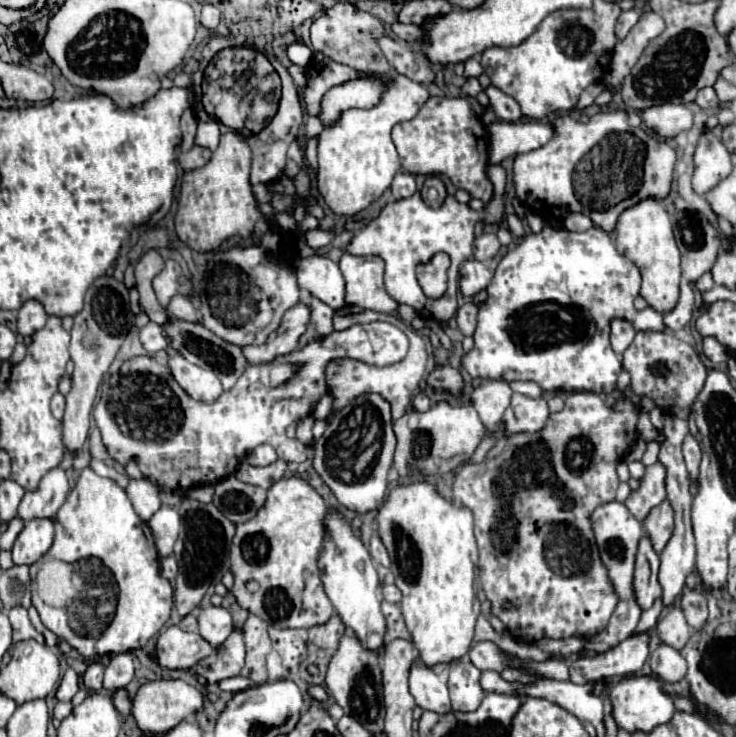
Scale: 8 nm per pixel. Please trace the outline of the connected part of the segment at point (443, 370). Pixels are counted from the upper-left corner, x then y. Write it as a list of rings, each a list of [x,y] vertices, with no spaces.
[[[438,366],[438,368],[430,374],[428,384],[434,386],[434,388],[448,390],[448,392],[452,392],[452,394],[460,394],[464,382],[462,382],[462,374],[460,374],[456,368]]]

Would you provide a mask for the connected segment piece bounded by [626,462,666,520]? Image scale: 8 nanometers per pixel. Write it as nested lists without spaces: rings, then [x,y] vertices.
[[[660,462],[652,464],[644,478],[640,480],[640,488],[636,492],[630,494],[630,498],[626,500],[626,506],[628,510],[638,518],[638,520],[644,520],[646,514],[650,514],[650,510],[654,506],[658,506],[664,498],[666,498],[666,490],[664,490],[664,476],[666,476],[666,470]]]

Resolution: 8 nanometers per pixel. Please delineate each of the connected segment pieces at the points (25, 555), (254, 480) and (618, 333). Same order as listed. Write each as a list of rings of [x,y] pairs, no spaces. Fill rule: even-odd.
[[[34,518],[24,524],[24,530],[18,534],[12,546],[14,564],[34,564],[40,560],[52,546],[54,540],[54,520],[52,518]]]
[[[276,460],[270,466],[250,466],[250,464],[242,464],[236,474],[234,474],[240,482],[252,484],[252,486],[260,486],[260,488],[268,488],[270,484],[274,484],[276,480],[280,480],[282,476],[286,476],[286,462],[284,460]]]
[[[612,320],[612,332],[610,332],[610,344],[612,344],[612,350],[616,354],[622,354],[630,342],[634,340],[636,332],[632,328],[630,322],[624,322],[624,320]]]

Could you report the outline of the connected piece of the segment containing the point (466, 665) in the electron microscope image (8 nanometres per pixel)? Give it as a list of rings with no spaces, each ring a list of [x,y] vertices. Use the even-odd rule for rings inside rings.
[[[468,656],[450,664],[448,690],[452,700],[452,710],[472,712],[480,706],[484,698],[484,690],[478,684],[480,670],[468,660]]]

